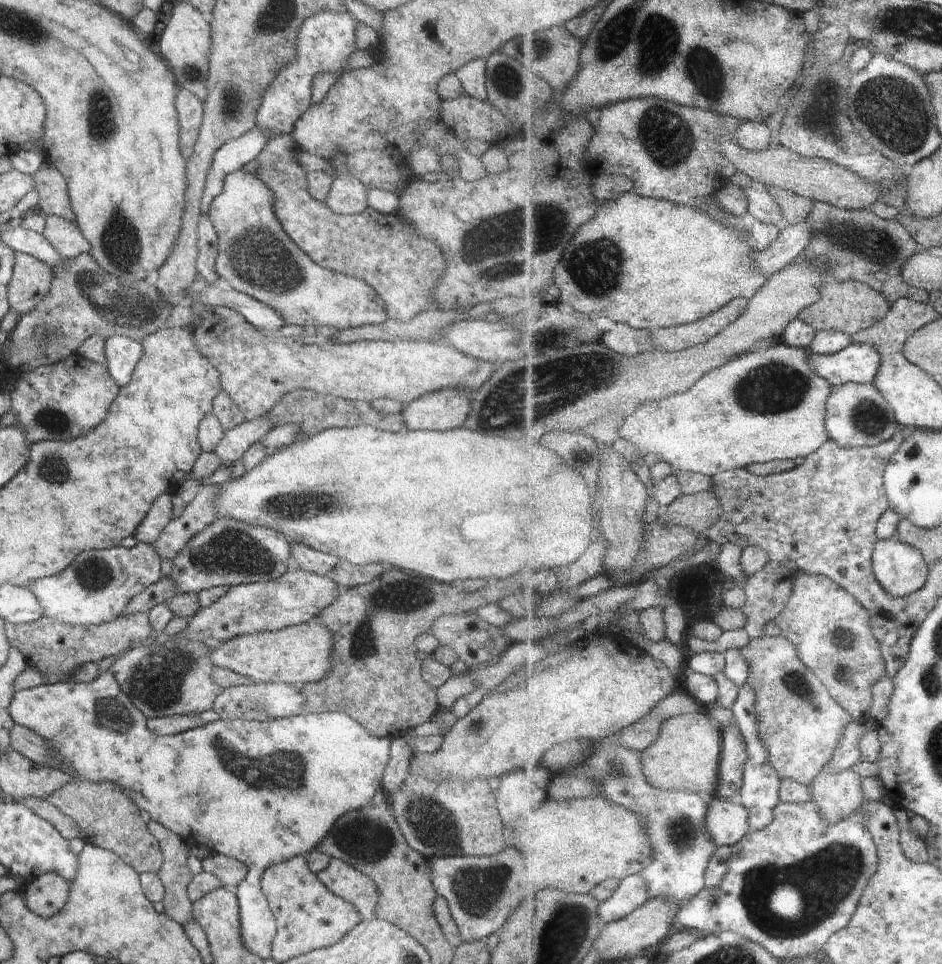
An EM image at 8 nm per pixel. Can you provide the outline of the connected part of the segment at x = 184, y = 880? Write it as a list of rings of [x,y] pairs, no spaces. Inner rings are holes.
[[[150,820],[147,823],[148,830],[158,839],[164,862],[158,872],[160,880],[165,888],[163,896],[164,914],[174,919],[180,926],[194,921],[193,906],[187,893],[187,886],[192,880],[193,874],[187,865],[188,851],[191,849],[190,843],[186,842],[181,836],[174,834],[171,830],[164,828],[159,822]]]

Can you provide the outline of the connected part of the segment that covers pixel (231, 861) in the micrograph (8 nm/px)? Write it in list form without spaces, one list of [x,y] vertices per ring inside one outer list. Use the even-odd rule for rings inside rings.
[[[220,853],[201,860],[203,870],[220,879],[222,888],[233,889],[247,875],[247,866],[237,858]]]

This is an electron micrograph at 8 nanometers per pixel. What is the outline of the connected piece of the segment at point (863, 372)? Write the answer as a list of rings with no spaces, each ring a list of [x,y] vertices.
[[[852,343],[833,355],[815,353],[813,369],[836,388],[849,382],[873,385],[881,369],[881,352],[870,343]]]

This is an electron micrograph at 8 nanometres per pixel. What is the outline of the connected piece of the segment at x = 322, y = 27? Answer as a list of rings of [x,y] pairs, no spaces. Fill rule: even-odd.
[[[324,11],[306,19],[299,30],[297,54],[274,79],[263,94],[256,113],[257,126],[262,130],[275,130],[280,135],[290,134],[299,116],[311,105],[311,84],[320,73],[342,73],[352,69],[348,59],[357,50],[355,30],[358,21],[346,11]]]

